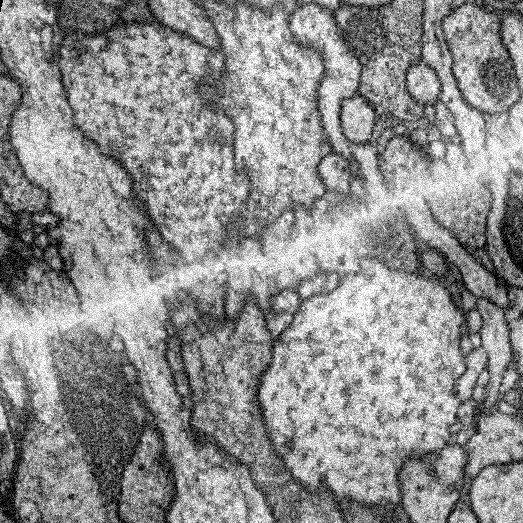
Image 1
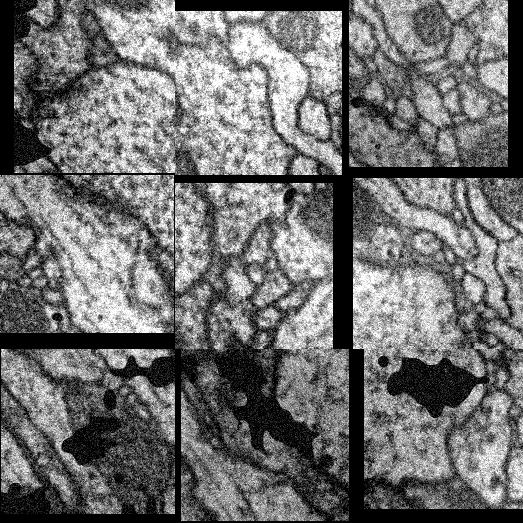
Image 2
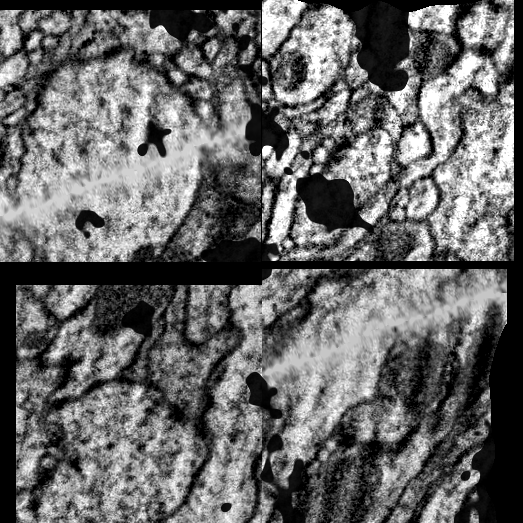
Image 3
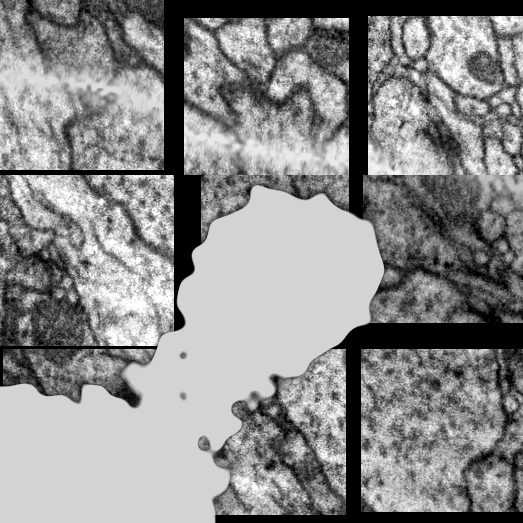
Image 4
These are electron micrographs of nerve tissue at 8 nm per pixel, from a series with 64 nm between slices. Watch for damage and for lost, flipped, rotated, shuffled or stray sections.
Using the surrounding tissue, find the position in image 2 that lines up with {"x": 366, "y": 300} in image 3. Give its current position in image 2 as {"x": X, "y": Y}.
{"x": 105, "y": 247}

